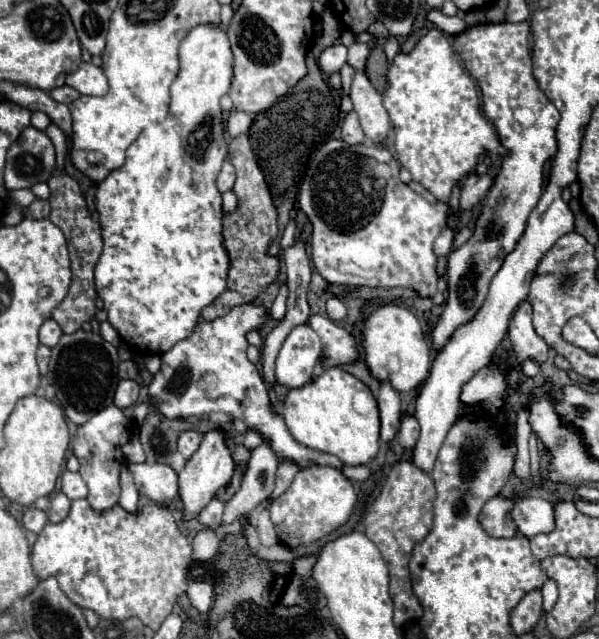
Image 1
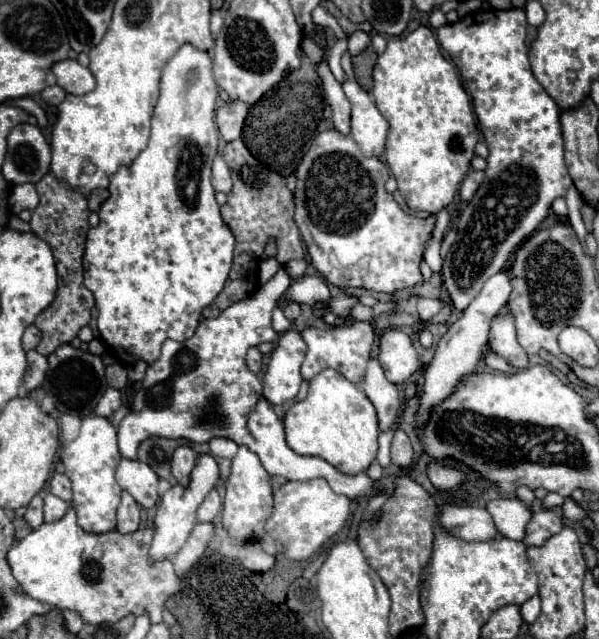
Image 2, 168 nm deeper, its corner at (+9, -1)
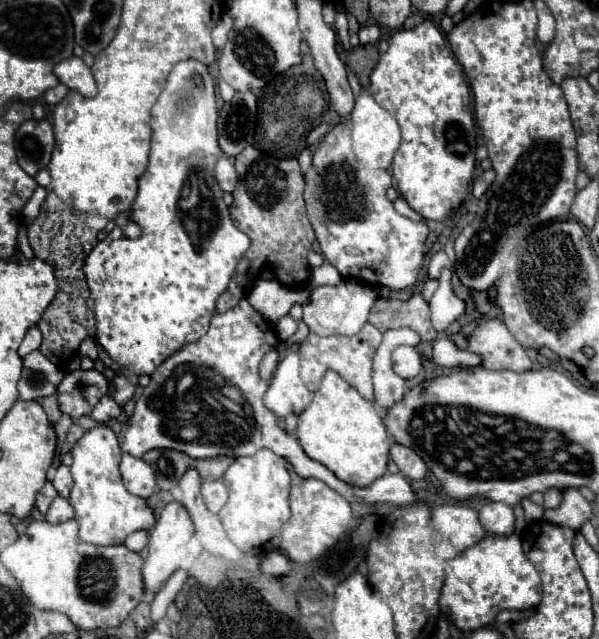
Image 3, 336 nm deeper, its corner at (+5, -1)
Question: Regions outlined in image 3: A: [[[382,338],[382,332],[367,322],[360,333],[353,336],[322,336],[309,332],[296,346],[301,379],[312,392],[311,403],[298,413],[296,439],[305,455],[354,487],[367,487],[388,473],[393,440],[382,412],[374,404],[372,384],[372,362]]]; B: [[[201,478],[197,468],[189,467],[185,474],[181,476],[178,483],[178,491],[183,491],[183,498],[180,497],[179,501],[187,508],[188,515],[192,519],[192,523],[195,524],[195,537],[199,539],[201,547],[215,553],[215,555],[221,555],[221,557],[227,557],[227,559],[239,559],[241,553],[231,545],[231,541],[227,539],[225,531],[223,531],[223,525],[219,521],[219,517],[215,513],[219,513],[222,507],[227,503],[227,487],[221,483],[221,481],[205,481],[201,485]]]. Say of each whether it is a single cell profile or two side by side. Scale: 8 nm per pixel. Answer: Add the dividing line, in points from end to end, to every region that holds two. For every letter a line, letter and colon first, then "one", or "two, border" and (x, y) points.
A: two, border (312, 392), (329, 369), (340, 374), (364, 398), (373, 402)
B: two, border (201, 485), (200, 495), (203, 502), (214, 513)

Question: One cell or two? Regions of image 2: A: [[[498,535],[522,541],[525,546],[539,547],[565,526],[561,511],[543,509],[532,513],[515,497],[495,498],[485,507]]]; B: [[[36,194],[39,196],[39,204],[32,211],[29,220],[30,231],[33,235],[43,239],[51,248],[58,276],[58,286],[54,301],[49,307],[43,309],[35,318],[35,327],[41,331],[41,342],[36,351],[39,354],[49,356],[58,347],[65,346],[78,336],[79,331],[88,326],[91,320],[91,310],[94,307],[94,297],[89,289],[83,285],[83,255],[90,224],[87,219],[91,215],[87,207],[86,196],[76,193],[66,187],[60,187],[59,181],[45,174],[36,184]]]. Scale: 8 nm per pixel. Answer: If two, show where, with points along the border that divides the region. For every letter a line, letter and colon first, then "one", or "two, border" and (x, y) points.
A: two, border (532, 513), (524, 527), (522, 540)
B: one

